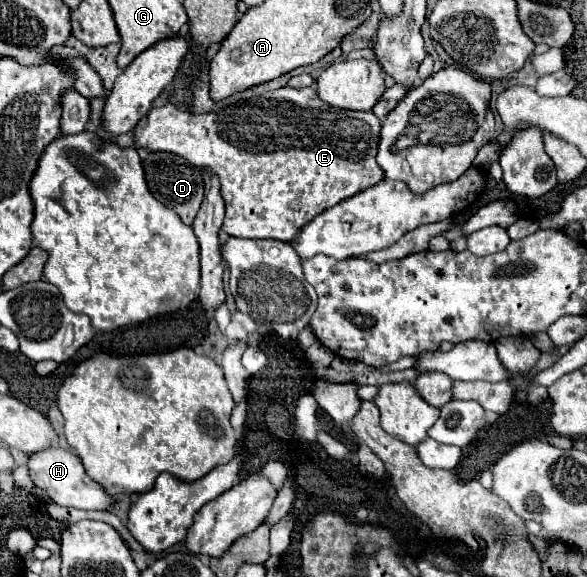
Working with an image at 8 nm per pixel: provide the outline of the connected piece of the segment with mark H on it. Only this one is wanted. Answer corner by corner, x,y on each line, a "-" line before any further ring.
63,448
43,450
39,454
33,454
29,458
27,466
31,470
31,478
33,478
35,486
47,490
51,500
61,504
61,506
71,506
71,508
79,508
79,510
107,512
117,504
117,500
99,482
95,482
87,476
87,472
83,468
83,462
77,458
77,454
73,454
69,450
63,450

